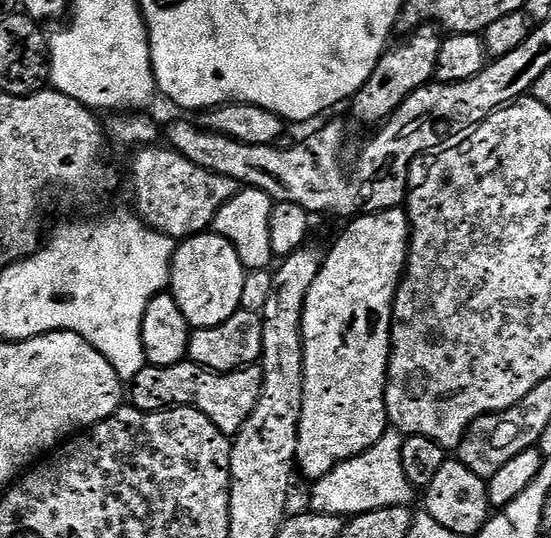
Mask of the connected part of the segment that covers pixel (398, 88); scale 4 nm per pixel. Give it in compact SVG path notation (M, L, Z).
M432 23L422 25L400 40L404 41L397 40L395 44L385 49L370 79L366 79L364 86L351 98L352 113L364 125L376 127L387 121L391 113L398 111L398 107L402 107L402 103L406 103L406 99L414 95L414 91L418 91L435 78L442 40L437 26Z

